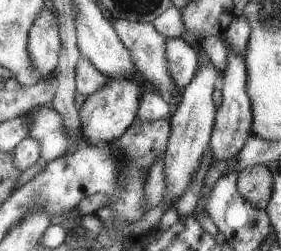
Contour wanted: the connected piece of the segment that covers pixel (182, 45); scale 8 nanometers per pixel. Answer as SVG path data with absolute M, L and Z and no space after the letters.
M171 38L167 41L170 74L182 91L198 74L201 67L200 51L183 38Z

